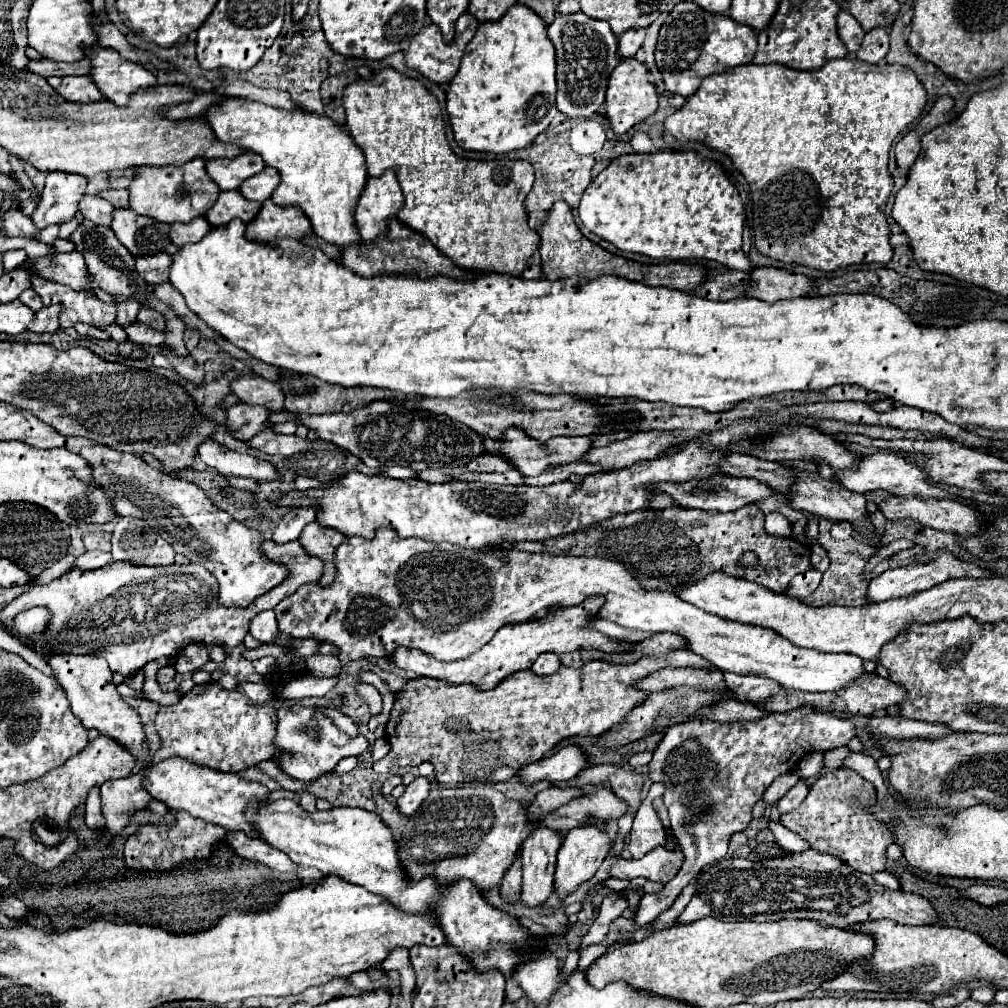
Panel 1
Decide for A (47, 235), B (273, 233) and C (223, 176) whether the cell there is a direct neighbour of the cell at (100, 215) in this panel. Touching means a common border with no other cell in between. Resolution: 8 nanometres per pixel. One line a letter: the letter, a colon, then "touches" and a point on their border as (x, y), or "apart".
A: apart
B: apart
C: apart

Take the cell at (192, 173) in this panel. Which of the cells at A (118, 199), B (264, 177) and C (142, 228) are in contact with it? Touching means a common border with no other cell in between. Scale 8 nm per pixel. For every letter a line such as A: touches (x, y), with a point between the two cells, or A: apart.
A: touches (128, 197)
B: apart
C: touches (148, 216)

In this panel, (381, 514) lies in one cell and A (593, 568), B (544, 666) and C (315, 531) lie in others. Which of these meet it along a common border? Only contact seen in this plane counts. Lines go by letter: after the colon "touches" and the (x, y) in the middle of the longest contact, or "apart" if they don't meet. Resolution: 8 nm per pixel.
A: touches (419, 538)
B: apart
C: touches (330, 527)

